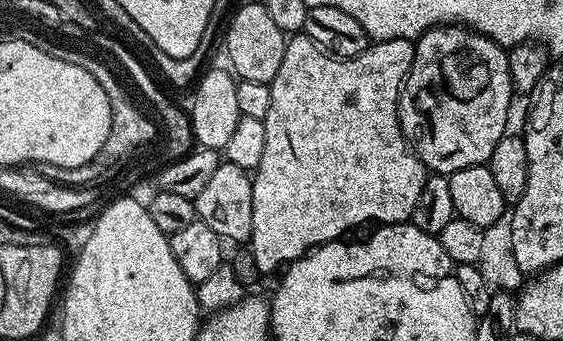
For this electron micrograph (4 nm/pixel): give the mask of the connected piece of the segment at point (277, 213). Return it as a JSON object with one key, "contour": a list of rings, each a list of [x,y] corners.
{"contour":[[[301,31],[289,36],[284,42],[282,67],[278,67],[278,75],[274,75],[270,91],[270,111],[264,116],[266,127],[266,152],[262,154],[262,163],[254,171],[252,190],[254,191],[254,227],[252,228],[252,261],[264,273],[272,273],[276,268],[287,266],[297,261],[306,253],[311,253],[318,245],[327,241],[335,241],[345,236],[347,229],[355,225],[364,225],[367,221],[376,221],[386,225],[404,223],[411,218],[414,203],[418,203],[418,195],[422,195],[422,187],[426,180],[426,170],[420,162],[412,146],[404,137],[400,126],[400,90],[414,59],[415,44],[406,39],[390,39],[369,44],[366,51],[356,57],[338,57],[320,48],[316,42]]]}

